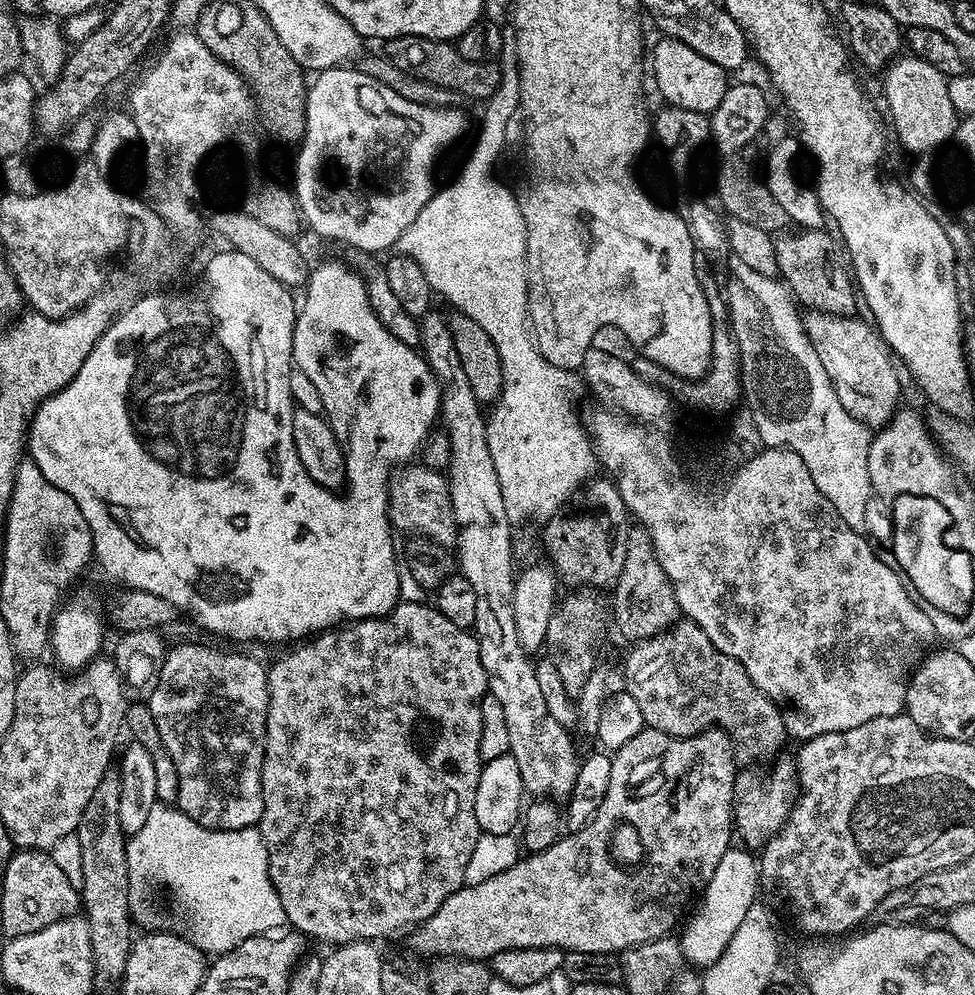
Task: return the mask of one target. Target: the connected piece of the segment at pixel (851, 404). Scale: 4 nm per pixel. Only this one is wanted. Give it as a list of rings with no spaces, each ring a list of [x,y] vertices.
[[[817,310],[805,311],[802,316],[804,333],[810,338],[822,366],[828,372],[842,406],[846,406],[850,415],[867,424],[869,429],[879,430],[898,411],[901,403],[900,376],[896,373],[894,357],[879,331],[867,319],[856,318],[852,314],[835,316]]]

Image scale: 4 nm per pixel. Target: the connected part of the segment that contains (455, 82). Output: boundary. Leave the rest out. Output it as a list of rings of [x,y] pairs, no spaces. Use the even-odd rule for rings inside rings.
[[[395,36],[387,41],[386,55],[398,66],[406,70],[415,80],[425,80],[427,84],[437,84],[440,88],[453,88],[458,94],[487,98],[500,84],[501,65],[488,64],[487,59],[467,60],[456,46],[447,40],[431,40],[425,36]]]

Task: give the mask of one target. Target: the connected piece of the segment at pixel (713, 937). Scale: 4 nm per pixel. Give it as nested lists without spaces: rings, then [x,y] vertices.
[[[730,846],[718,862],[712,879],[702,890],[696,910],[687,917],[688,924],[686,920],[683,925],[685,928],[680,934],[680,941],[687,963],[705,968],[721,957],[747,910],[757,901],[760,885],[759,863],[755,855],[743,847]]]

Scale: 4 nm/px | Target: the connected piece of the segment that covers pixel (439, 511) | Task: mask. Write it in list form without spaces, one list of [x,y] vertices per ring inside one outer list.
[[[416,466],[401,467],[388,481],[386,503],[388,503],[389,518],[387,519],[391,527],[408,534],[425,536],[435,544],[455,545],[458,529],[447,475],[443,471],[435,472],[432,468],[412,467]]]

